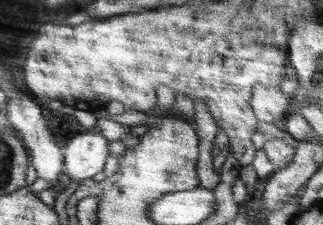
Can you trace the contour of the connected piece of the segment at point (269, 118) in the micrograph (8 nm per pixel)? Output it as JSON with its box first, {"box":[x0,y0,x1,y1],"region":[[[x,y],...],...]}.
{"box":[251,85,289,124],"region":[[[255,85],[251,98],[251,108],[257,121],[274,124],[286,118],[289,106],[288,97],[282,93],[280,86]]]}

